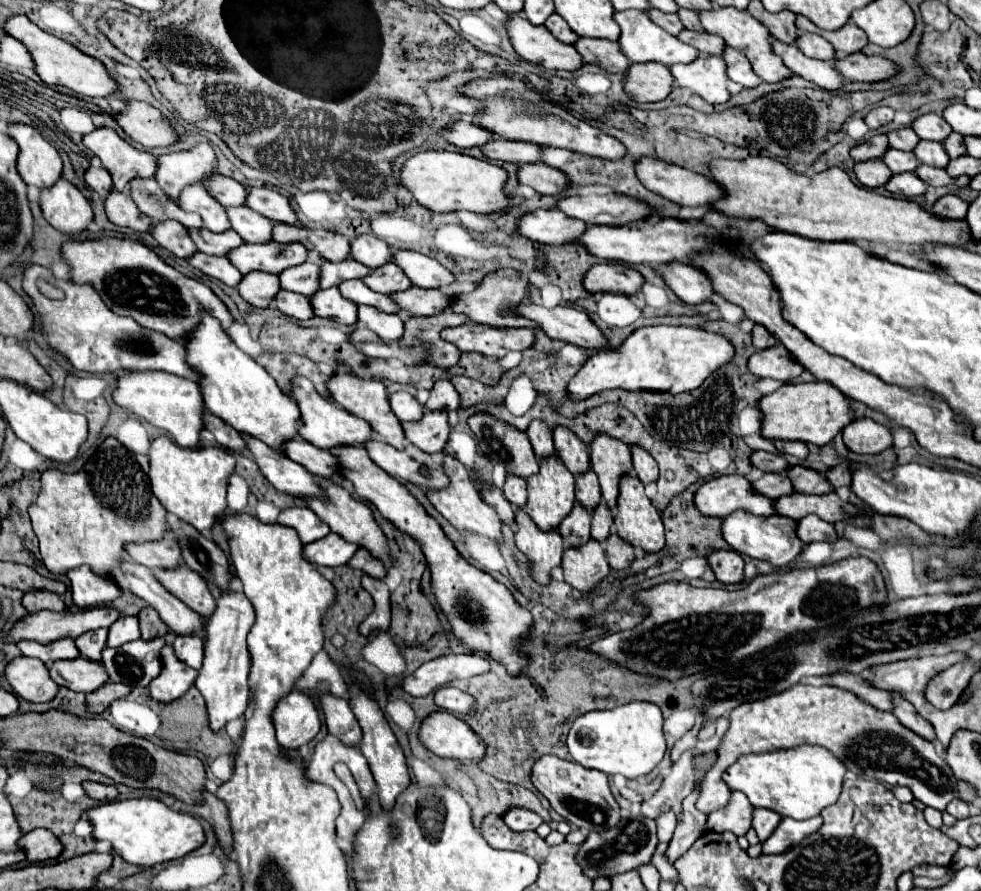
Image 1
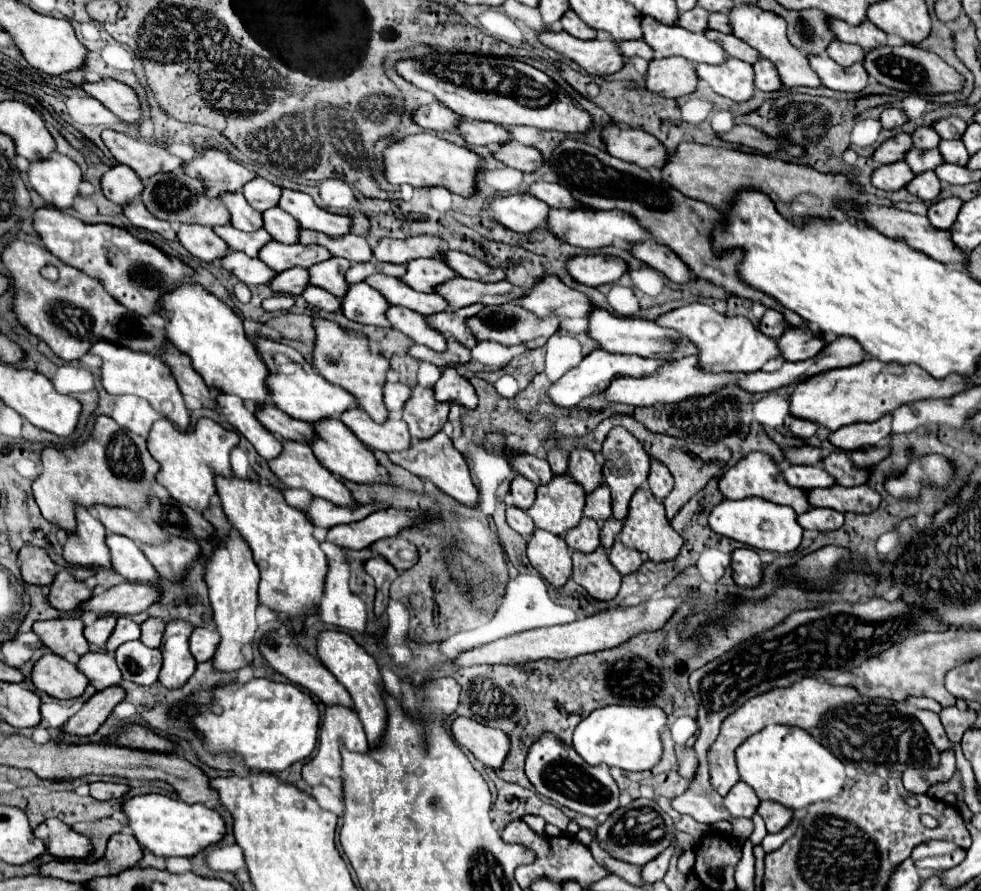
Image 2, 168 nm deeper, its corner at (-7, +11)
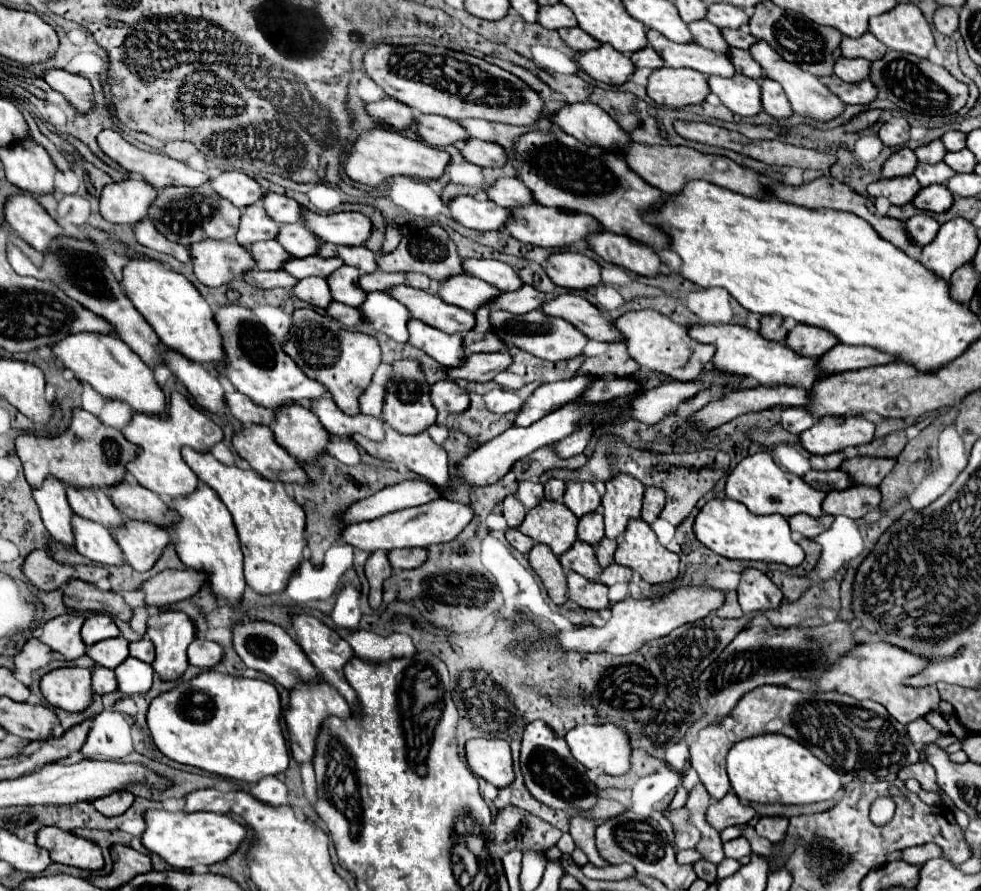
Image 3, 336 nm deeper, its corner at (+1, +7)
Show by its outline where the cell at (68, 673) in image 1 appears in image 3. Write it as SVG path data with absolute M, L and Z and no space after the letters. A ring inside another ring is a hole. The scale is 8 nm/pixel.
M93 666L91 668L91 688L95 694L107 694L107 692L117 690L113 670L103 668L103 666Z

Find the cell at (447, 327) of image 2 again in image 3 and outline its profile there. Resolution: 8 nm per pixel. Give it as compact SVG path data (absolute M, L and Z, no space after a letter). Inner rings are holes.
M481 306L475 312L475 328L465 332L463 336L463 350L465 352L499 352L507 346L491 332L489 326L489 308Z

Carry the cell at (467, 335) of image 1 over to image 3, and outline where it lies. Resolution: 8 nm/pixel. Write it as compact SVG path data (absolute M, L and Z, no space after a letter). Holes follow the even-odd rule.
M493 310L491 316L491 328L493 332L511 346L517 346L525 352L531 352L533 356L545 358L545 360L565 360L573 358L577 354L583 354L583 348L587 344L587 336L583 336L573 324L569 324L563 318L545 316L541 310L531 310L527 314L511 314L503 310Z

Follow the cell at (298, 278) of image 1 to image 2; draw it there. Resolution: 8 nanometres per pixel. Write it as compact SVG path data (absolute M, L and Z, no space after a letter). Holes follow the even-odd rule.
M331 258L321 264L311 266L311 284L325 288L333 296L341 298L343 292L347 292L347 282L345 282L345 272L351 266L349 260L345 258Z

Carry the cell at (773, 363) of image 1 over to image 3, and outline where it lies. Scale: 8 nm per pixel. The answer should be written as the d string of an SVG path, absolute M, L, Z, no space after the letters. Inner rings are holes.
M797 324L785 338L785 346L805 358L819 358L837 342L839 340L835 340L831 332L823 332L823 328L807 328L807 324Z

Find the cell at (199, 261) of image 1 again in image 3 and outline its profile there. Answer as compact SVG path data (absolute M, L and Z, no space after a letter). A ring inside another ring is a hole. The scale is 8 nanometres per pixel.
M249 270L245 272L243 276L243 282L251 284L251 286L257 286L257 288L293 288L297 278L293 276L287 276L287 272L283 270L275 270L275 272L261 272L261 270Z

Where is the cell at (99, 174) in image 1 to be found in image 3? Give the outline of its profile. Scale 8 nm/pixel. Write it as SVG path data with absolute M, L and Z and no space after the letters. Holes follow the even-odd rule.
M129 176L103 188L99 212L109 222L135 224L147 214L147 204L151 204L151 200L155 200L155 188Z

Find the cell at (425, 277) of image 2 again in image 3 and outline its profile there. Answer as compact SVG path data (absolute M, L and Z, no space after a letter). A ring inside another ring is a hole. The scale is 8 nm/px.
M467 274L449 276L445 280L439 280L437 284L439 284L437 296L441 300L471 312L475 312L487 300L493 300L495 296L499 296L499 290L495 286Z

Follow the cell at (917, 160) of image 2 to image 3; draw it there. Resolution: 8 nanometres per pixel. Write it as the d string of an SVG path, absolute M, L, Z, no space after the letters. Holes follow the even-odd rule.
M939 162L939 164L917 164L915 170L913 170L913 176L919 180L921 186L945 184L953 174L955 172L945 162Z

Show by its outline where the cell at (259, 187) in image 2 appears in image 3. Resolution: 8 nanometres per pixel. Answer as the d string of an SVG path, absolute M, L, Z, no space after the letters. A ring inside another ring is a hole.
M265 192L261 198L261 206L265 208L267 216L279 224L283 222L299 222L301 220L301 212L299 212L299 204L293 198L275 194L275 192Z

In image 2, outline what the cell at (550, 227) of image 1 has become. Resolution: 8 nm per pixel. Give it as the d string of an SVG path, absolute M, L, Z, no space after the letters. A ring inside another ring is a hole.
M515 194L493 200L489 212L495 222L513 232L531 232L547 220L549 206L529 194Z

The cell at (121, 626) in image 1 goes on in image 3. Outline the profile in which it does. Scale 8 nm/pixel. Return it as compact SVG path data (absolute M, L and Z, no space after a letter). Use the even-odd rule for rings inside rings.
M123 636L107 638L107 640L101 640L101 642L93 644L89 656L91 656L97 664L113 670L117 664L121 664L121 660L123 660L125 656L129 656L127 644L129 644L129 642L127 642Z

